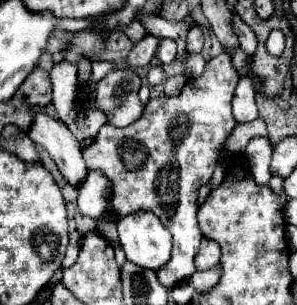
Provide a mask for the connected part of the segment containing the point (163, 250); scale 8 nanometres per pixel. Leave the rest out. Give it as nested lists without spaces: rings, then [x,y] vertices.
[[[135,211],[117,221],[119,241],[129,261],[157,271],[171,257],[171,233],[149,211]]]

